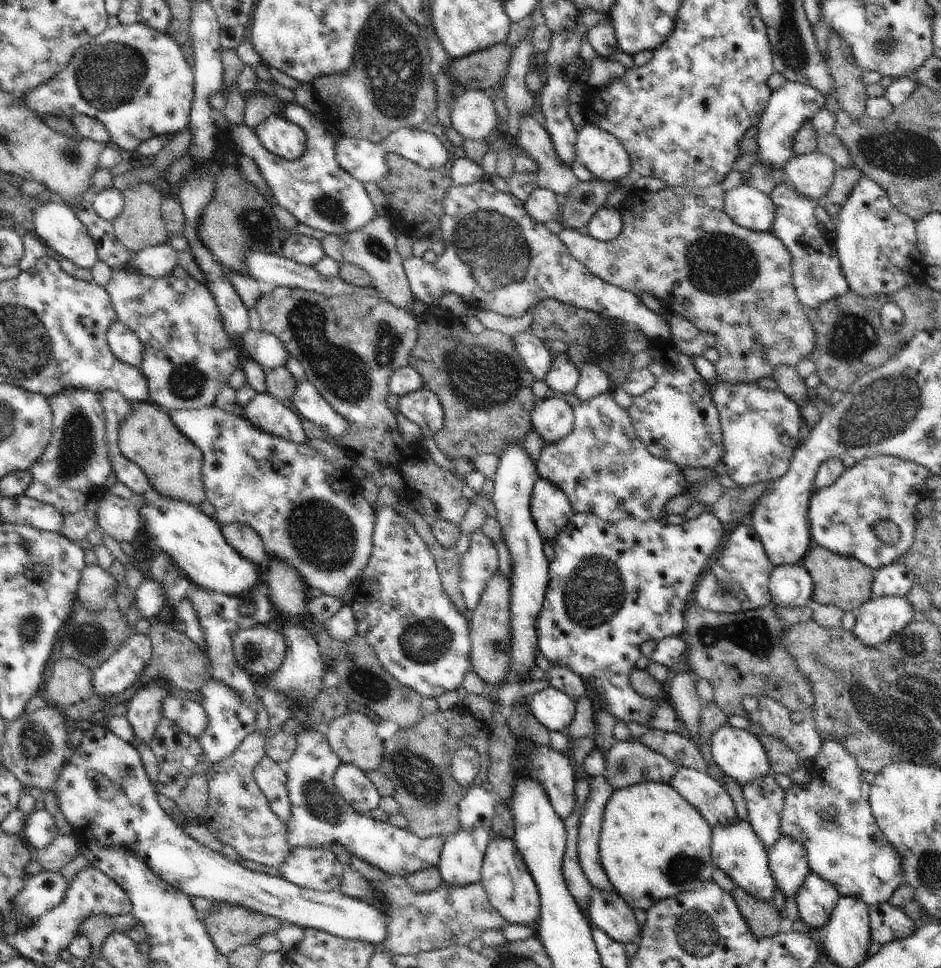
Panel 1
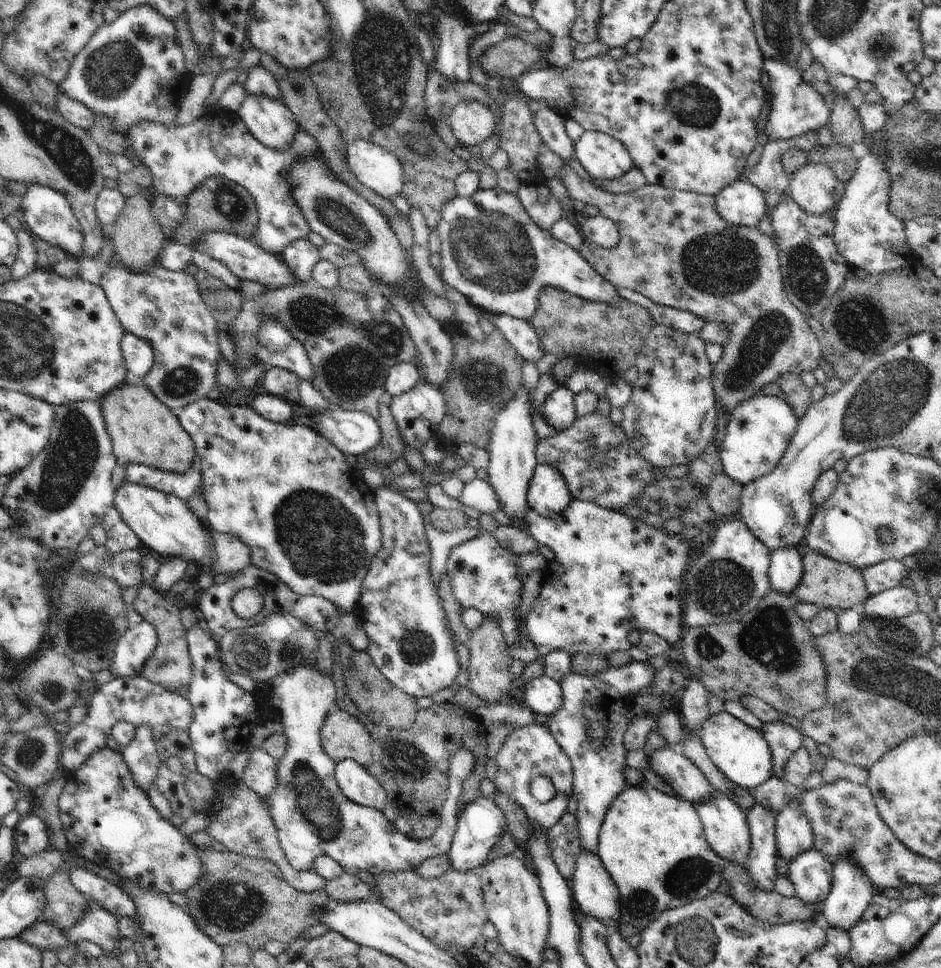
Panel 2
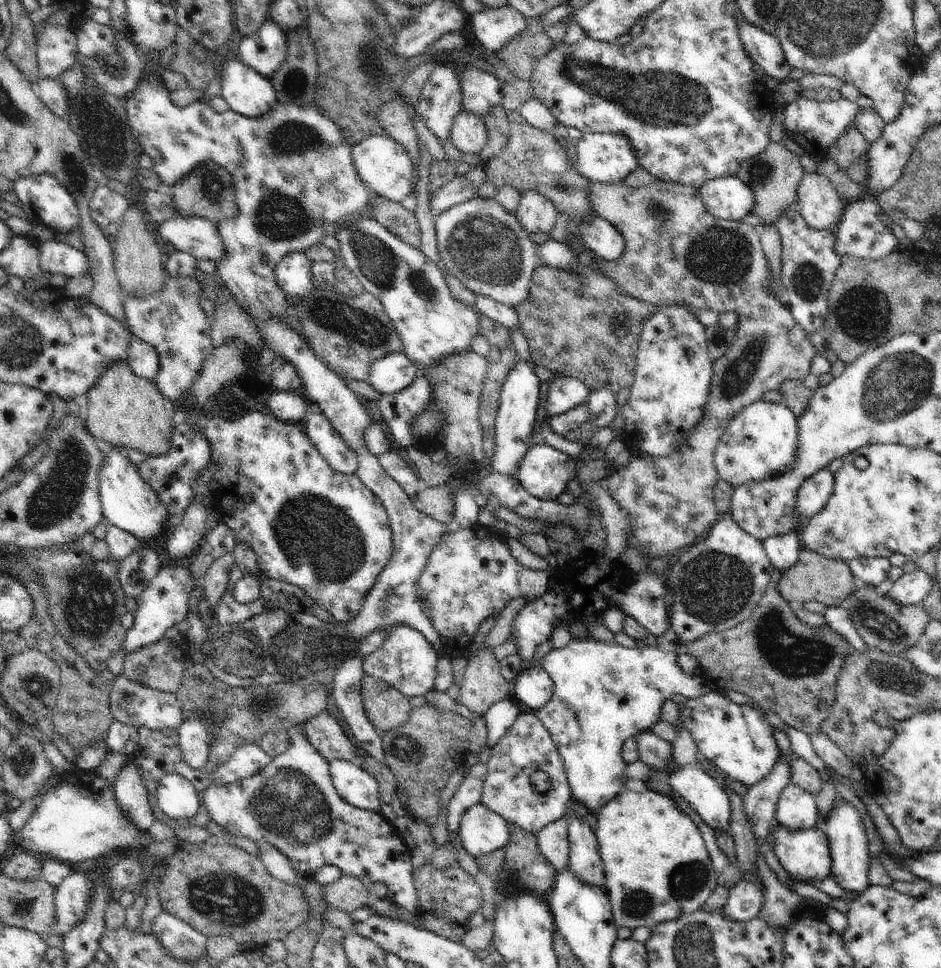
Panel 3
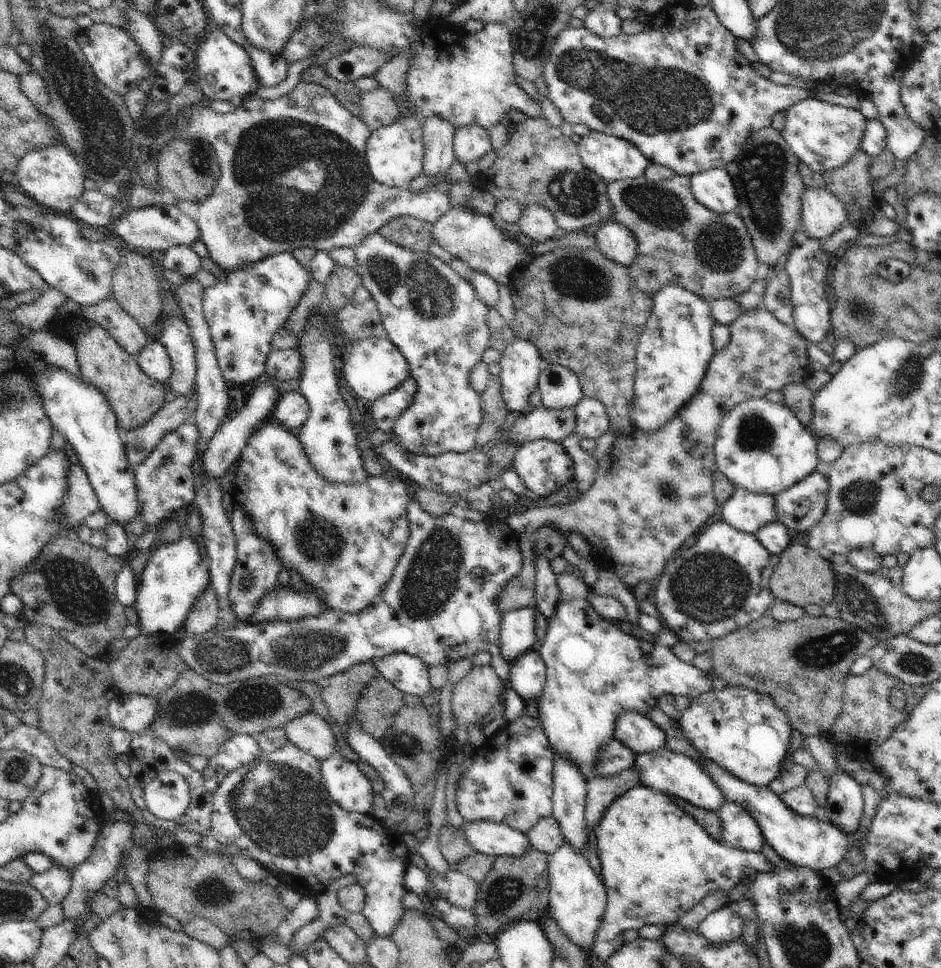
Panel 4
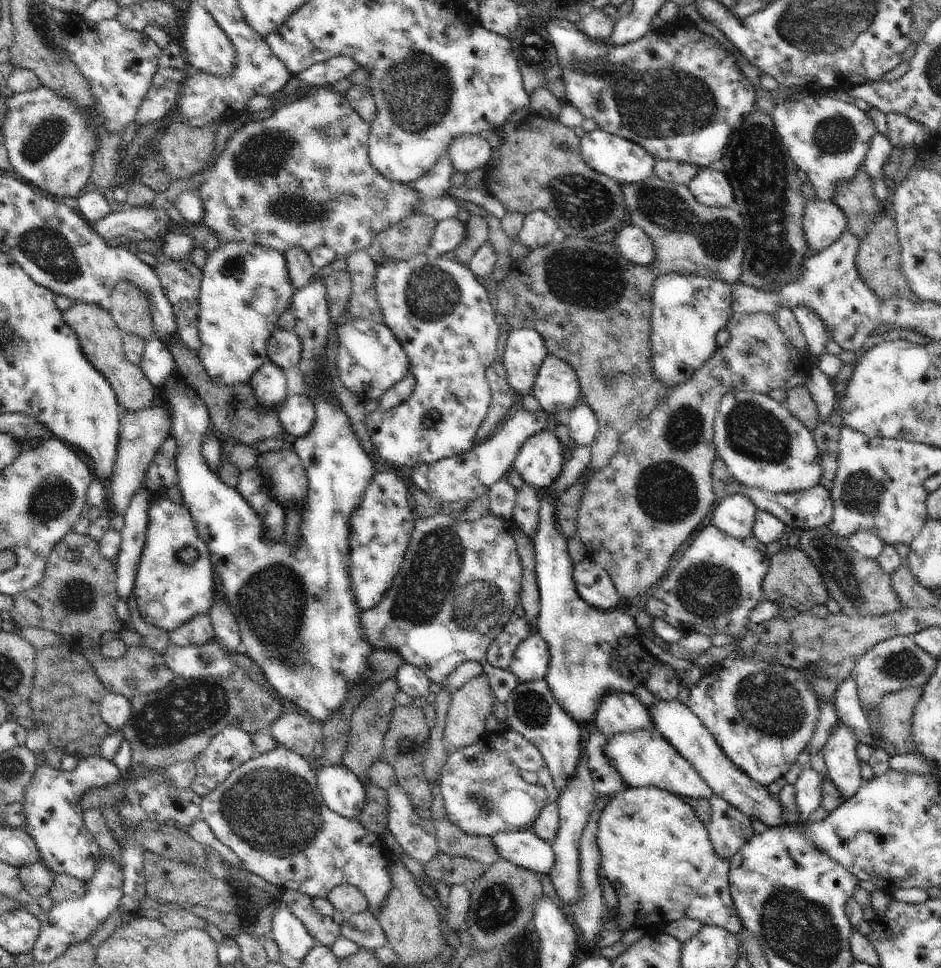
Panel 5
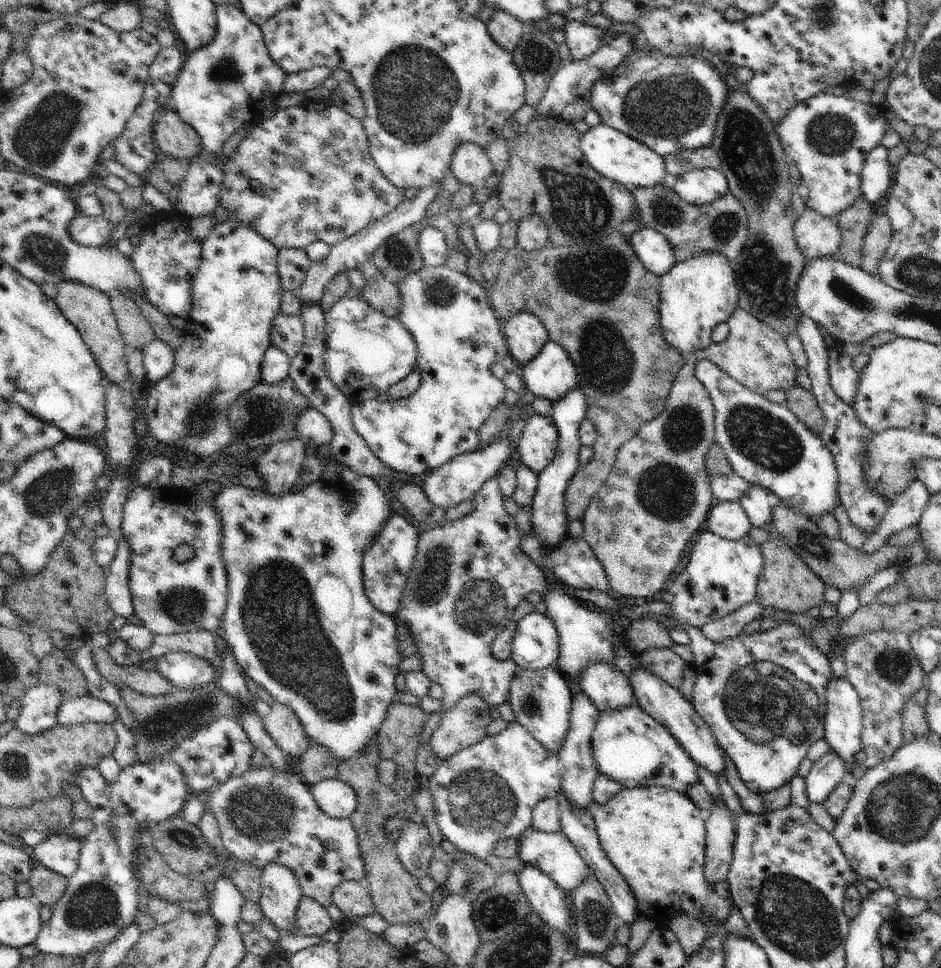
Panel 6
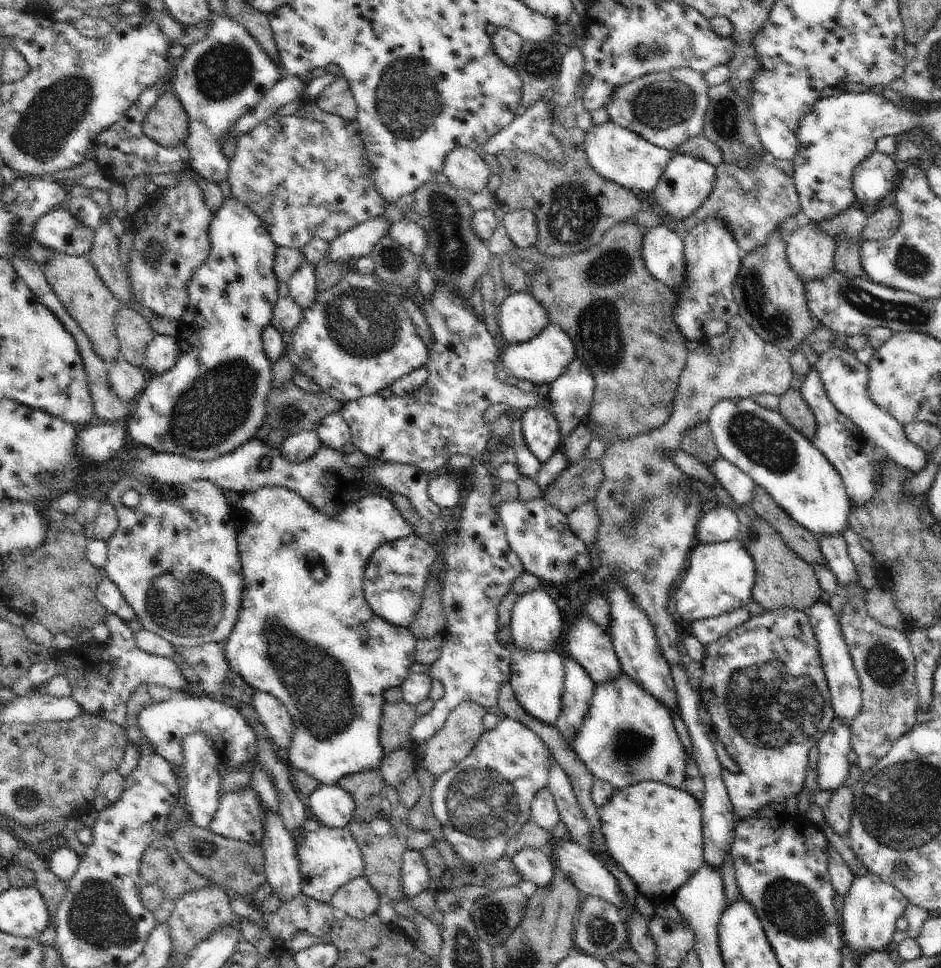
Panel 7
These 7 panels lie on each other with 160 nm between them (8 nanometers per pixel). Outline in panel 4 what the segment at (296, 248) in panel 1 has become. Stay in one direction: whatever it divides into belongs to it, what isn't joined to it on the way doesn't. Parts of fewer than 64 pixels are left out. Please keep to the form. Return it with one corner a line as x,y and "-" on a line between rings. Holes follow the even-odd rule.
276,253
260,262
237,266
231,273
226,273
225,282
217,280
213,287
203,291
203,313
209,326
218,366
230,389
235,389
240,384
265,373
274,333
283,326
292,310
298,306
304,292
308,290
310,279
311,274
292,256
292,253

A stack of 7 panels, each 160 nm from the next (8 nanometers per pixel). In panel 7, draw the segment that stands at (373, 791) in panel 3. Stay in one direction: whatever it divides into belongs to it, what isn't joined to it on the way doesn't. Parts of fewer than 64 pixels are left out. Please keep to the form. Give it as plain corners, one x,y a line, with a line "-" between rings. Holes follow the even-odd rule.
319,785
305,803
309,815
328,828
347,827
355,812
354,798
337,785

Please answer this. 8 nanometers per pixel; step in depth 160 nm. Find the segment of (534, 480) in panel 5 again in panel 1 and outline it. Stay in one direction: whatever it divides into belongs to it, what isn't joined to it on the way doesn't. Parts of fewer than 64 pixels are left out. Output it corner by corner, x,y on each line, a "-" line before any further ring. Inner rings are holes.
538,479
533,486
531,515
543,540
551,541
565,528
575,510
568,495
548,479

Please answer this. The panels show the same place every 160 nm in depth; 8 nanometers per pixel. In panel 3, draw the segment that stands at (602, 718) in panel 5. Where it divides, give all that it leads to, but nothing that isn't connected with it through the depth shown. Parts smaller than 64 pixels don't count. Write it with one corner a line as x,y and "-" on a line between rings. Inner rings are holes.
644,730
635,737
639,760
642,760
646,766
650,766
652,770
656,770
658,774
674,772
670,766
672,764
672,744
659,738
651,730

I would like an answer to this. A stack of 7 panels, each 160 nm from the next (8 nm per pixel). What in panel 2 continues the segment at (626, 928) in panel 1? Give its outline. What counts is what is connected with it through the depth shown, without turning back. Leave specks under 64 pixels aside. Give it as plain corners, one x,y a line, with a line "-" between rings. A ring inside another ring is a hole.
584,849
578,855
576,868
570,880
573,899
580,916
592,917
602,922
610,930
617,929
621,922
620,893
603,862
596,854
589,853

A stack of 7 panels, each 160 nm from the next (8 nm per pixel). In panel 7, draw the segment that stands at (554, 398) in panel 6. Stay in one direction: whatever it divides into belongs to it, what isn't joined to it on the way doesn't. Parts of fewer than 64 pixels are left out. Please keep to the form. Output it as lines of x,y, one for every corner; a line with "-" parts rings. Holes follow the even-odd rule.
550,322
536,338
520,344
508,344
498,358
509,375
512,374
518,380
530,380
536,386
552,384
560,374
564,374
566,366
574,360
575,355
572,338
558,324

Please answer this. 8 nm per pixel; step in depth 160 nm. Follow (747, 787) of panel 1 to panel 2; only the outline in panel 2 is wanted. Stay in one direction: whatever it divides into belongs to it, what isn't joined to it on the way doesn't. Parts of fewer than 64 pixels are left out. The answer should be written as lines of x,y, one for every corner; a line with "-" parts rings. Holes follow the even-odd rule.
754,803
747,809
746,818
751,834
748,872
762,890
771,891
777,879
778,849
775,824
778,812

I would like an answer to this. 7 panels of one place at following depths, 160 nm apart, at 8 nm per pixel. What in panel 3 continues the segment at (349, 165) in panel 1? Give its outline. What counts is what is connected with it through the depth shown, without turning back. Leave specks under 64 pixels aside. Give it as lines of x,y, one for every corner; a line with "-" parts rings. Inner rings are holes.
373,135
362,140
352,148
352,160
354,160
356,172
358,172
362,182
376,195
400,203
413,190
414,165
406,146
402,146
392,136

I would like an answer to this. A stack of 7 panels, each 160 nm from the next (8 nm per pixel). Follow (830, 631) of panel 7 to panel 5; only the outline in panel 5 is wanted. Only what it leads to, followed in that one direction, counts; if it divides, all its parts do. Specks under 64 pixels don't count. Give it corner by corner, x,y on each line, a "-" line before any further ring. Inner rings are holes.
839,720
821,750
827,768
826,776
836,786
836,790
839,790
844,801
851,799
863,783
860,776
861,762
856,756
855,748
864,740

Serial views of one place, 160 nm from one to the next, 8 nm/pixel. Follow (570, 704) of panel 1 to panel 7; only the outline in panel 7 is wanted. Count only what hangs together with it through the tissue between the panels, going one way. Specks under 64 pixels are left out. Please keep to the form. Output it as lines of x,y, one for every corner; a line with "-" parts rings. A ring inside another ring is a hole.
547,586
532,590
522,594
512,610
512,620
509,626
512,634
512,641
515,648
524,648
524,650
552,650
562,638
564,622
560,608
556,604
555,596
552,590

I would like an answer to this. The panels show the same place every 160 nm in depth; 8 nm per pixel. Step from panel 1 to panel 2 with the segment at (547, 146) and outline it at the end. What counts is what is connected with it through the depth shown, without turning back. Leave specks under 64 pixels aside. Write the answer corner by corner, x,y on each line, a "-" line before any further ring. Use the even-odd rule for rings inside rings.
568,164
564,165
558,170
556,174
560,178
560,182
564,184
569,194
569,203
579,203
580,205
592,204
596,205
601,210
601,214
609,219
612,219
619,228
618,244
612,249
598,247
590,242
586,242
583,238
583,246
581,251
578,251
586,262
600,276
603,276
606,281
610,281
615,287
620,289
630,289
644,295
646,298
654,302
676,307
685,311
690,311
692,314
698,315
706,322
714,321
717,323
724,323
730,327
728,344
723,348
721,359
714,365
713,368
713,389
715,396
721,400
721,405
725,408
727,415
735,409
739,402
744,399
755,396
767,384
776,383
778,378
783,374
797,374
800,372
813,371
817,369
818,362
821,358
821,346
819,337
810,329
806,316
797,306
794,306
787,298
786,291
783,285
783,274
781,273
781,264
779,261
779,246
778,243
770,238
766,233
763,233
758,227
736,226
731,222
724,220
716,208
716,199
714,195
705,195
694,191
679,191
678,189
667,189
660,185
647,185
638,190
615,195
605,190
596,188
590,181
584,180
578,173

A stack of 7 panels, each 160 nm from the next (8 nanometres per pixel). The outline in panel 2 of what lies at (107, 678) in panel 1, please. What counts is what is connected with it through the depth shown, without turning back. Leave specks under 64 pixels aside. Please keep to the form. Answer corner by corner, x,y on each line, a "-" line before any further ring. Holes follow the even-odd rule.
144,620
129,628
120,638
114,651
110,672
114,679
138,677
144,663
157,645
156,627

